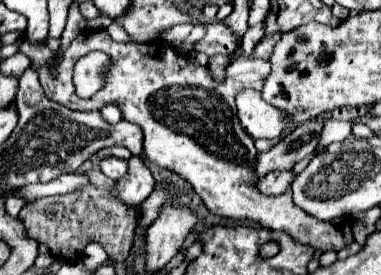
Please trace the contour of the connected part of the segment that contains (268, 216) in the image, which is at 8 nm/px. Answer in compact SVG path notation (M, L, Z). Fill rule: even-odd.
M85 29L63 53L57 77L51 77L49 67L57 59L57 53L47 45L31 45L25 37L19 39L19 45L21 51L39 67L39 81L47 99L75 111L99 111L107 103L119 103L123 119L133 121L143 129L145 157L189 181L211 213L243 221L247 219L265 229L283 231L297 243L321 251L339 251L347 245L343 223L317 221L315 217L301 213L301 209L293 205L289 191L277 197L265 197L263 193L257 193L255 185L249 185L257 149L253 139L239 125L235 95L243 89L261 91L271 73L269 61L241 57L227 67L227 79L217 83L209 77L207 67L197 67L189 55L181 55L171 45L161 41L155 41L153 45L115 43L105 29ZM89 51L107 53L113 59L113 69L109 71L103 89L99 89L91 99L79 99L75 95L73 68L79 57Z

